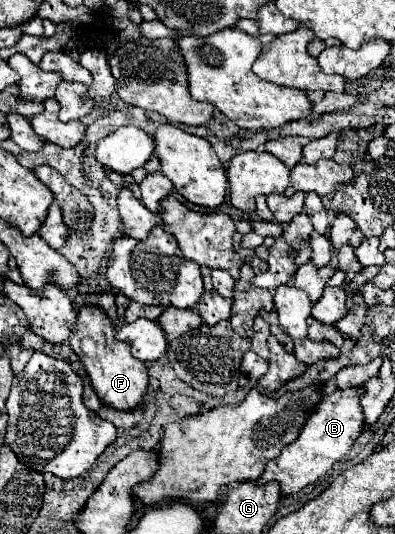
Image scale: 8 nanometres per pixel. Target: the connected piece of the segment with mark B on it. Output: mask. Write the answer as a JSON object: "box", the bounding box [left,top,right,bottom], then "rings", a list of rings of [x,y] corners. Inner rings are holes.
{"box":[256,388,364,494],"rings":[[[362,388],[336,390],[318,404],[316,412],[306,422],[298,440],[284,446],[282,454],[276,460],[266,464],[264,474],[256,480],[256,484],[266,484],[270,480],[280,482],[282,494],[294,494],[300,488],[322,478],[342,456],[346,456],[358,436],[364,432],[364,410],[360,408],[360,392]]]}

